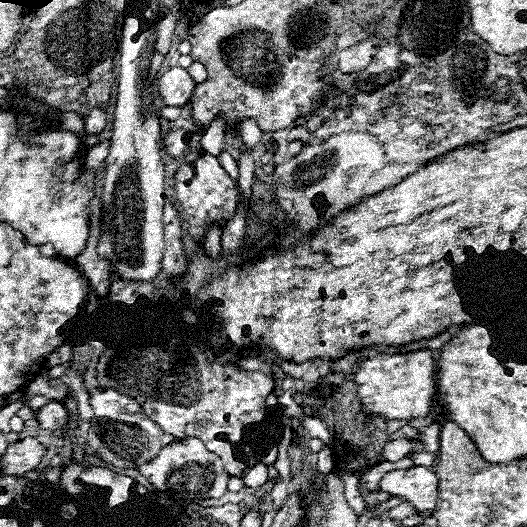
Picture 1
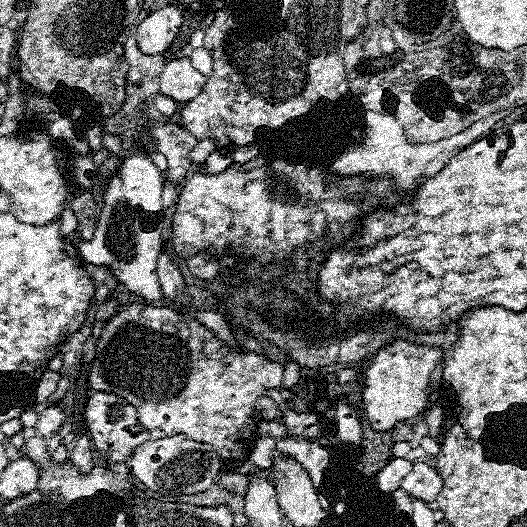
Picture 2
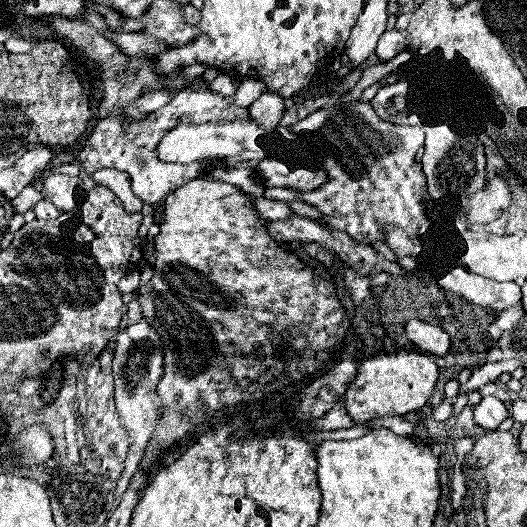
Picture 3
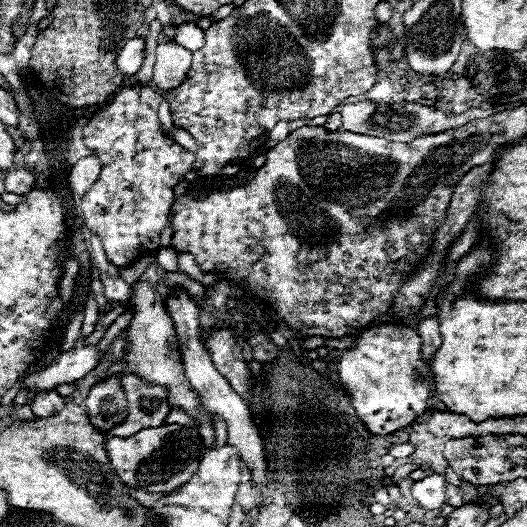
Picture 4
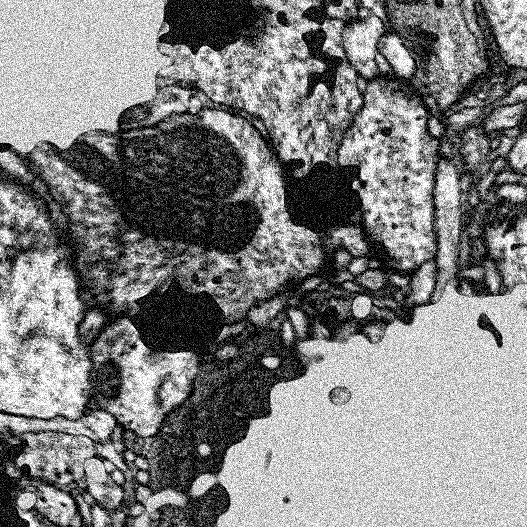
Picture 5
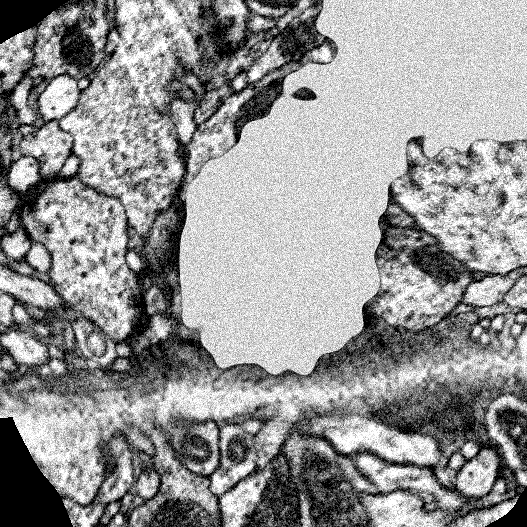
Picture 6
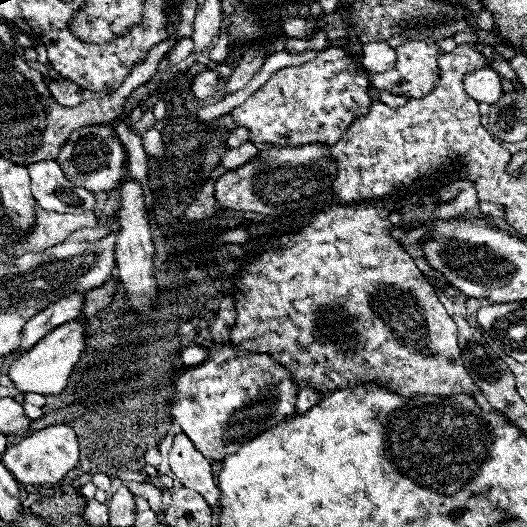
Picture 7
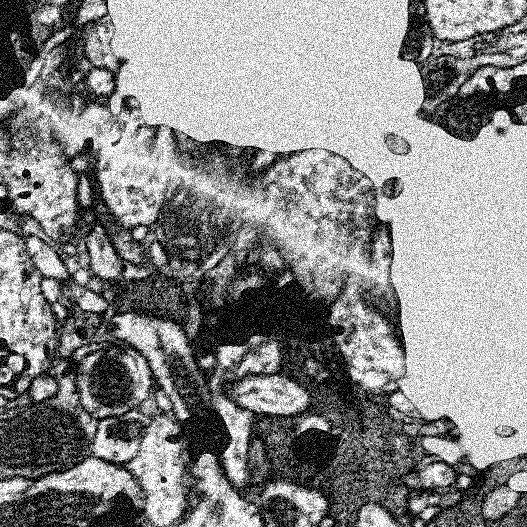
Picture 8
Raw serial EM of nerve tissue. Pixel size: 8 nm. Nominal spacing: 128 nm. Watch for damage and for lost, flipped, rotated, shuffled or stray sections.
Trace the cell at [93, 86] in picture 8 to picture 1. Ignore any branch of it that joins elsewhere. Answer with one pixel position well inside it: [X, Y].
[134, 176]

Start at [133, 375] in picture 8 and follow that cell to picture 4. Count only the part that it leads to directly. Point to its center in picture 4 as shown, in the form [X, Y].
[107, 406]

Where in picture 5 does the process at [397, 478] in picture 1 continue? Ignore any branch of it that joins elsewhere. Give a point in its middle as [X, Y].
[102, 488]

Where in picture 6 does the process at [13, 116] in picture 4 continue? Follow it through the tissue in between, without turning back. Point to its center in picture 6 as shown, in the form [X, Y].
[32, 290]

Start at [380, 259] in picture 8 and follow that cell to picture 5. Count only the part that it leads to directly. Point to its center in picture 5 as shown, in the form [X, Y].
[93, 324]

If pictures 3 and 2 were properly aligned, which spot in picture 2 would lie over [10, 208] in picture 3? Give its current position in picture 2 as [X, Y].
[193, 15]

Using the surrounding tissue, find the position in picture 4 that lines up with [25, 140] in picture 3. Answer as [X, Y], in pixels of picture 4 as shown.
[122, 38]

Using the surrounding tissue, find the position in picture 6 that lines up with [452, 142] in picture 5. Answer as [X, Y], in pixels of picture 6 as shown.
[35, 273]

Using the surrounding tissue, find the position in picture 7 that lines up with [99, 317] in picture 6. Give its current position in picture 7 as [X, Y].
[233, 97]

